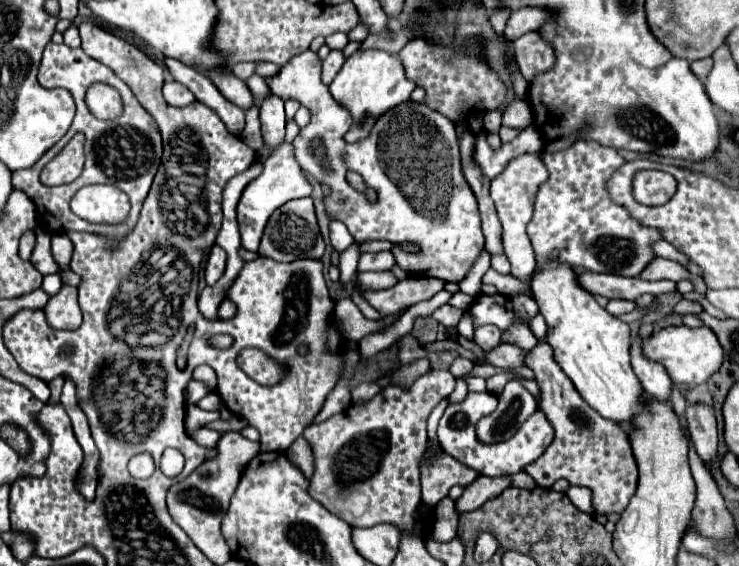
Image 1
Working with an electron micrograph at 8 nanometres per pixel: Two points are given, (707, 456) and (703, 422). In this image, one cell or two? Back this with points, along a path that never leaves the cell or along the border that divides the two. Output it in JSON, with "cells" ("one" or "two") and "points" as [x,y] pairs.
{"cells":"one","points":[[709,433]]}

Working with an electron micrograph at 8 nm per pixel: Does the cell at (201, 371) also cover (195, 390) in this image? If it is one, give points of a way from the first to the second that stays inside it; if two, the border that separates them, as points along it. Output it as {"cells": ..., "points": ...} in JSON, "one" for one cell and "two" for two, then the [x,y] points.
{"cells":"two","points":[[193,379],[205,382],[210,388],[217,389]]}

